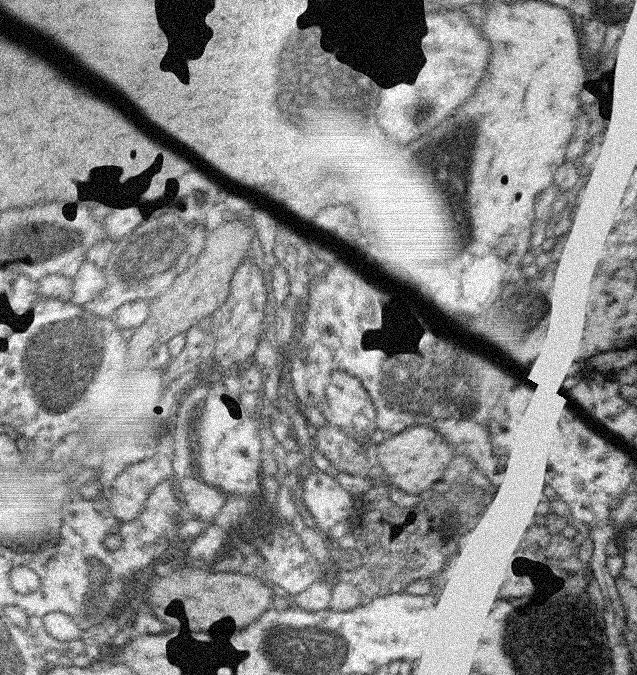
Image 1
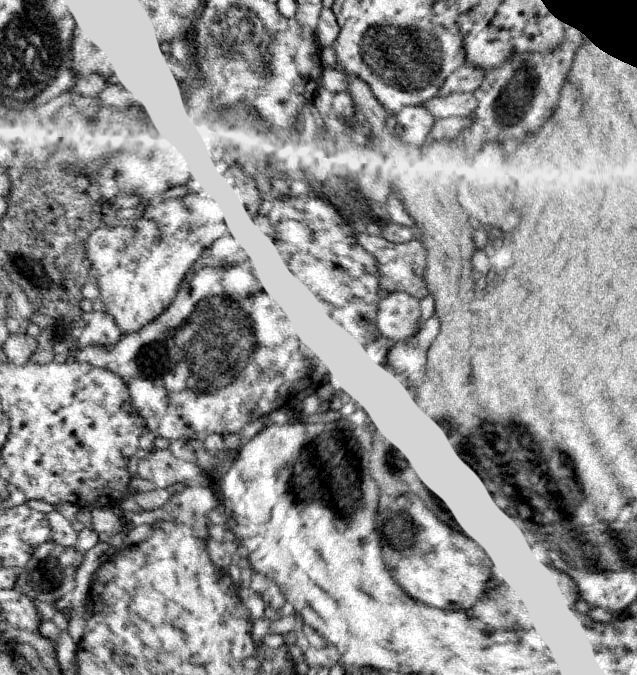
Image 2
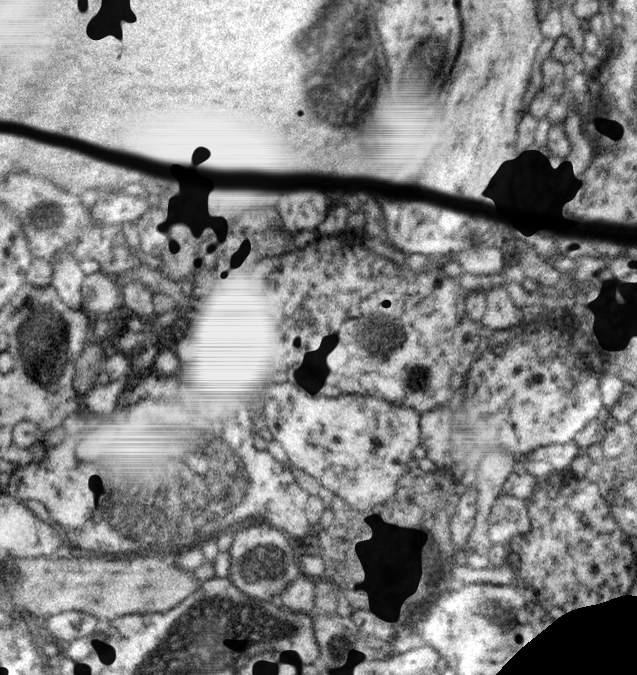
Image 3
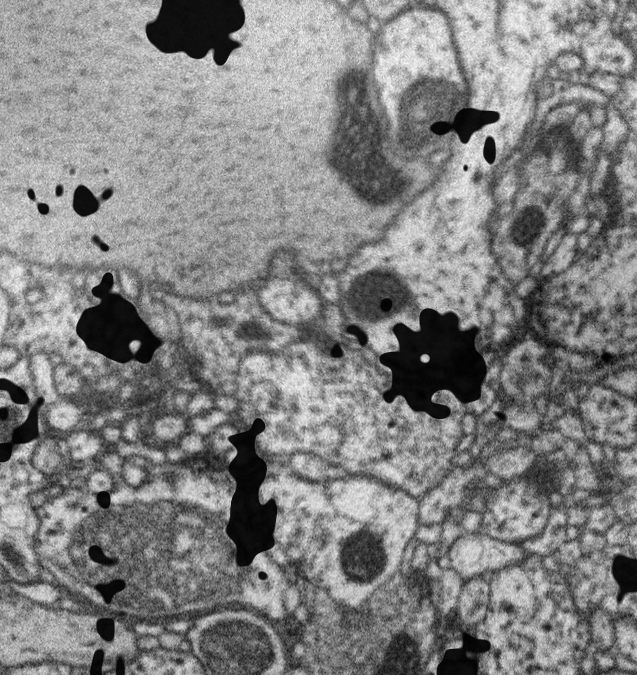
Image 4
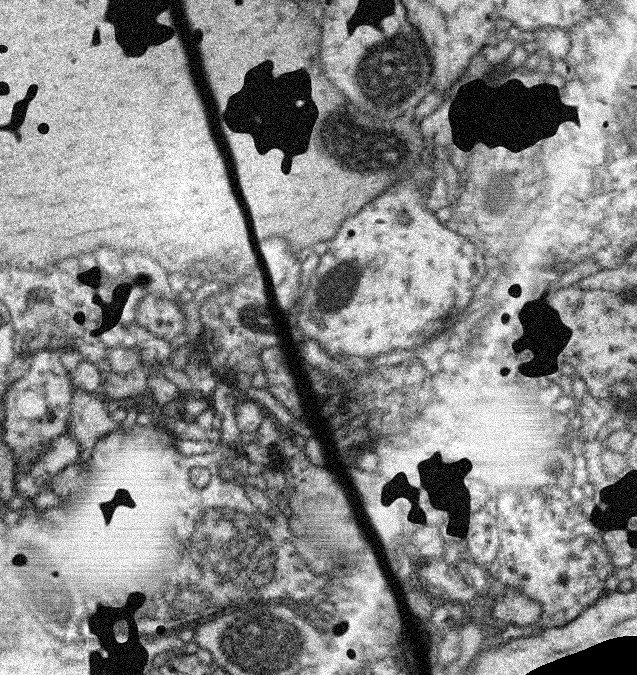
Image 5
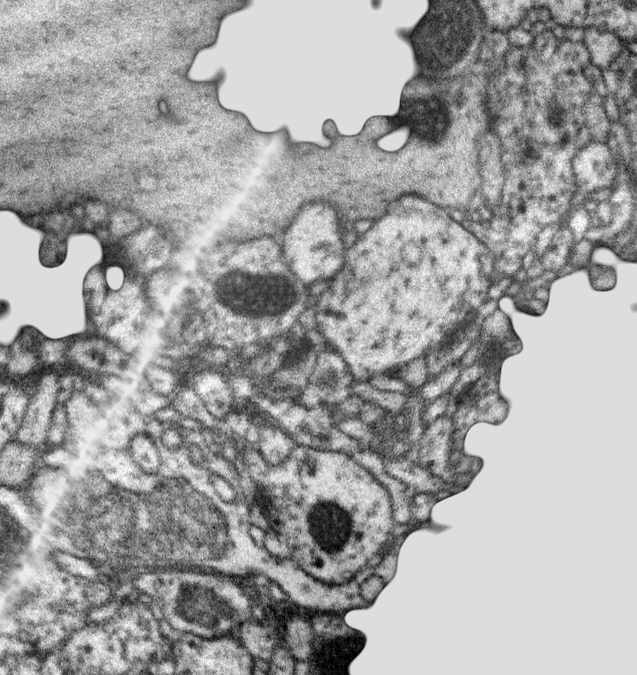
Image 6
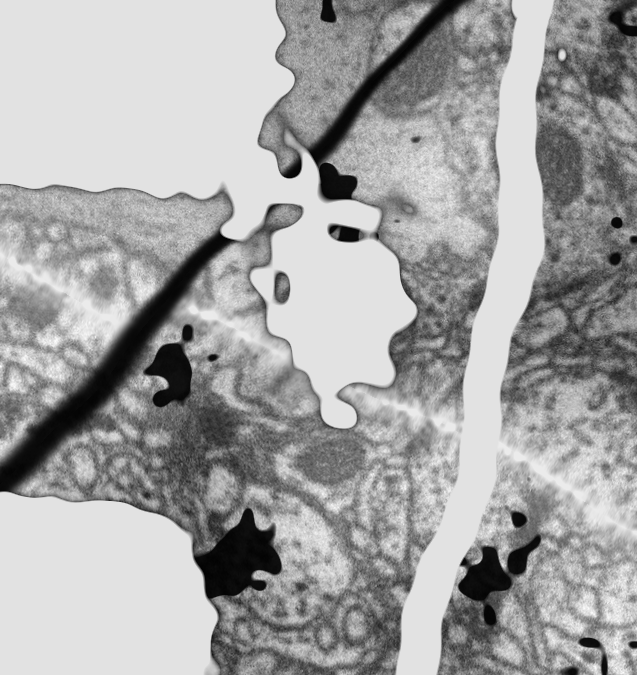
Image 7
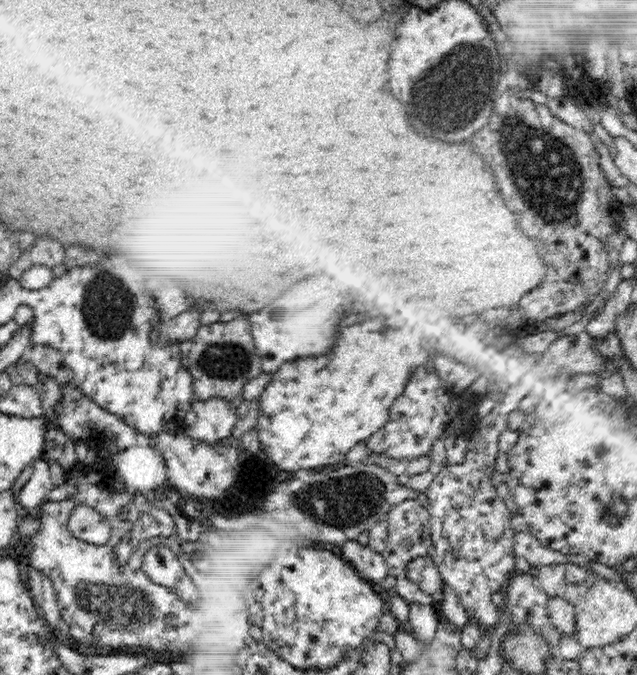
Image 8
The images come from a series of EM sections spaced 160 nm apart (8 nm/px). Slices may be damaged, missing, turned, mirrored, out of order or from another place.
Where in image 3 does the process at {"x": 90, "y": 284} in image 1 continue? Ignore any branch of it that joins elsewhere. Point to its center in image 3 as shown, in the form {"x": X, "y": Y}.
{"x": 67, "y": 276}

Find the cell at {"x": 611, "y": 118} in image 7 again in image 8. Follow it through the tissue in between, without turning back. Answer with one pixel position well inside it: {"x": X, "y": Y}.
{"x": 629, "y": 160}

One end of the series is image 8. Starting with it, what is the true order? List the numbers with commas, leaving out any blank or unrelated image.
8, 7, 6, 5, 4, 3, 2, 1

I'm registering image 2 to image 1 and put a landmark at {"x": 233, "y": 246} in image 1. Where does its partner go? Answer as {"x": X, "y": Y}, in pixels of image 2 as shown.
{"x": 439, "y": 220}

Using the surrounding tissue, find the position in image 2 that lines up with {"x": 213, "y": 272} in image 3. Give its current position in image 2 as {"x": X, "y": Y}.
{"x": 394, "y": 221}

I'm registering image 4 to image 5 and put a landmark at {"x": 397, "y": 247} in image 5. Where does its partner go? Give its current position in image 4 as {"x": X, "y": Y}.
{"x": 423, "y": 282}

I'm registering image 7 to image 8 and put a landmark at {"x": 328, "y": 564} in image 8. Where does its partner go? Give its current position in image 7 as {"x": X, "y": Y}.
{"x": 306, "y": 528}

